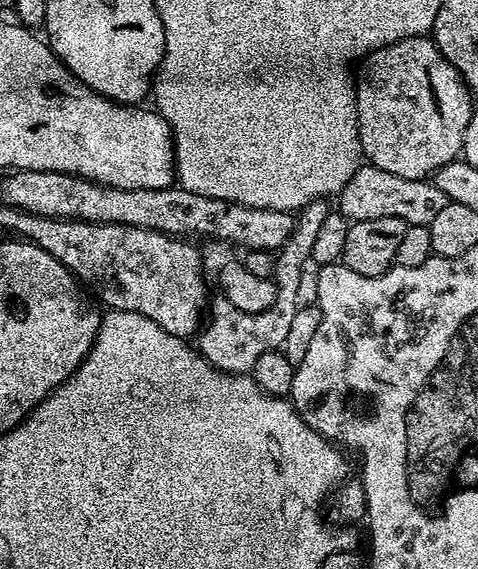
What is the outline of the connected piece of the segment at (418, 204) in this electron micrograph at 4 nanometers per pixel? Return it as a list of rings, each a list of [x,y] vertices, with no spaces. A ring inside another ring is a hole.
[[[364,164],[356,170],[347,182],[346,188],[340,191],[338,201],[339,213],[350,222],[398,218],[407,227],[428,227],[449,200],[430,180],[406,180],[405,177],[394,176],[393,173],[385,172],[377,166]]]

